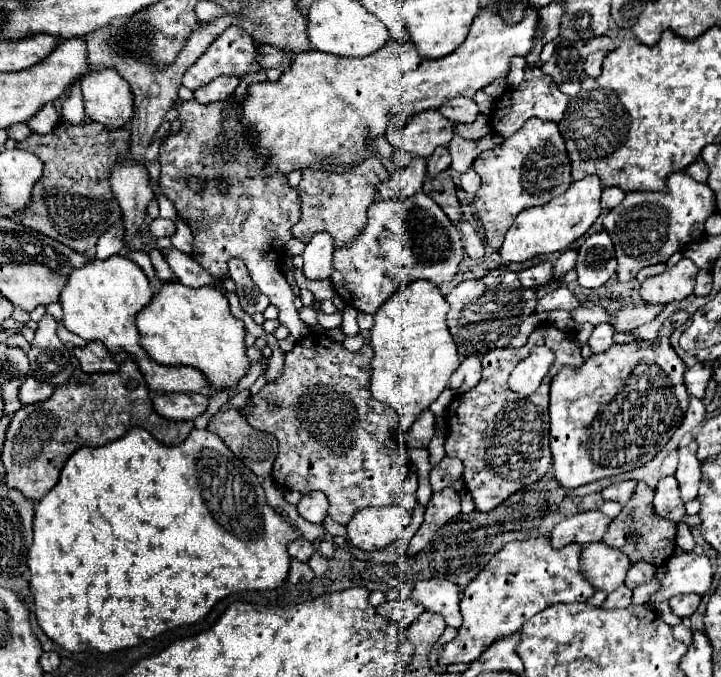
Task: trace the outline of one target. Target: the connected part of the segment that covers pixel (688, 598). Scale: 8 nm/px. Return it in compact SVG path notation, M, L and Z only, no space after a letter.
M686 594L686 596L672 596L670 598L670 608L672 612L678 616L678 618L684 618L684 616L692 616L696 612L700 604L700 596L698 594Z

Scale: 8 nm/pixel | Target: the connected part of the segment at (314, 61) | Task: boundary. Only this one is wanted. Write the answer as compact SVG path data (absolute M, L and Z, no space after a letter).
M492 2L478 12L462 46L438 60L420 58L416 46L412 46L410 40L390 40L380 50L364 58L340 58L336 54L332 56L320 50L300 52L296 54L292 68L286 70L278 82L260 82L250 86L250 96L242 104L242 122L254 128L256 146L270 156L272 170L288 174L298 168L358 164L366 152L372 154L370 140L386 132L388 114L394 114L398 118L398 124L404 126L408 118L416 112L440 108L454 96L472 98L492 80L506 76L510 70L510 60L514 56L526 56L532 50L538 18L538 8L526 4L522 20L518 24L510 24L498 10L498 2Z

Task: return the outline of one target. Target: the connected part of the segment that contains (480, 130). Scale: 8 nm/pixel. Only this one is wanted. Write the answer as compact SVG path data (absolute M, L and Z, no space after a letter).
M478 114L478 118L474 122L470 122L470 124L458 124L456 130L466 140L480 140L482 136L486 136L492 130L492 124L490 124L488 116Z

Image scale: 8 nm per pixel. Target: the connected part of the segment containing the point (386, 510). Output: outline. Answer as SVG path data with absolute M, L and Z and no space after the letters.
M392 504L380 508L360 508L346 524L348 540L360 550L380 550L394 542L402 530L410 524L412 516L408 510Z

